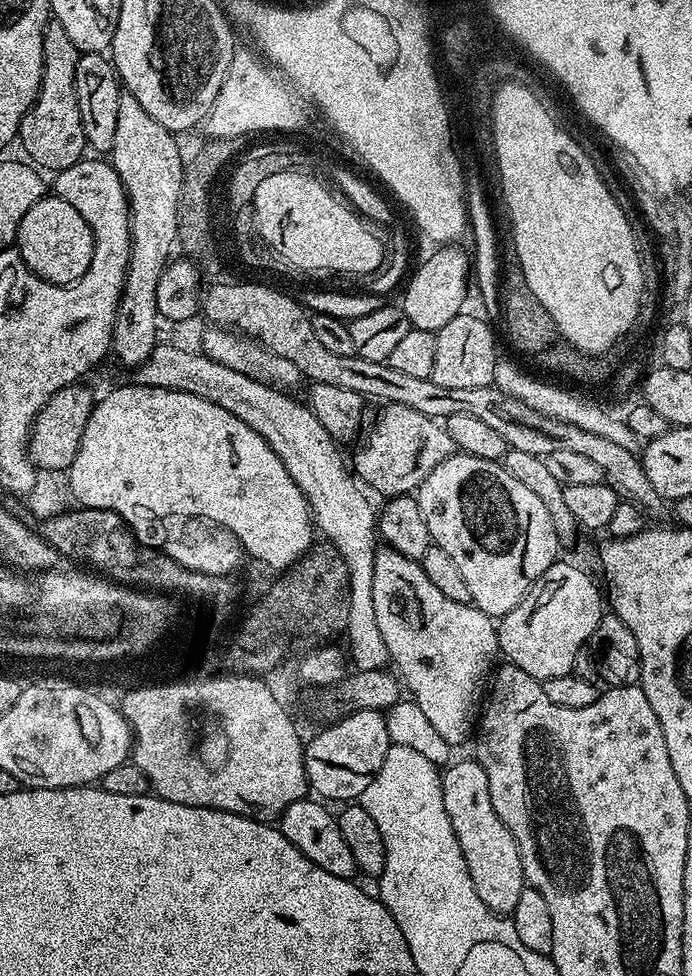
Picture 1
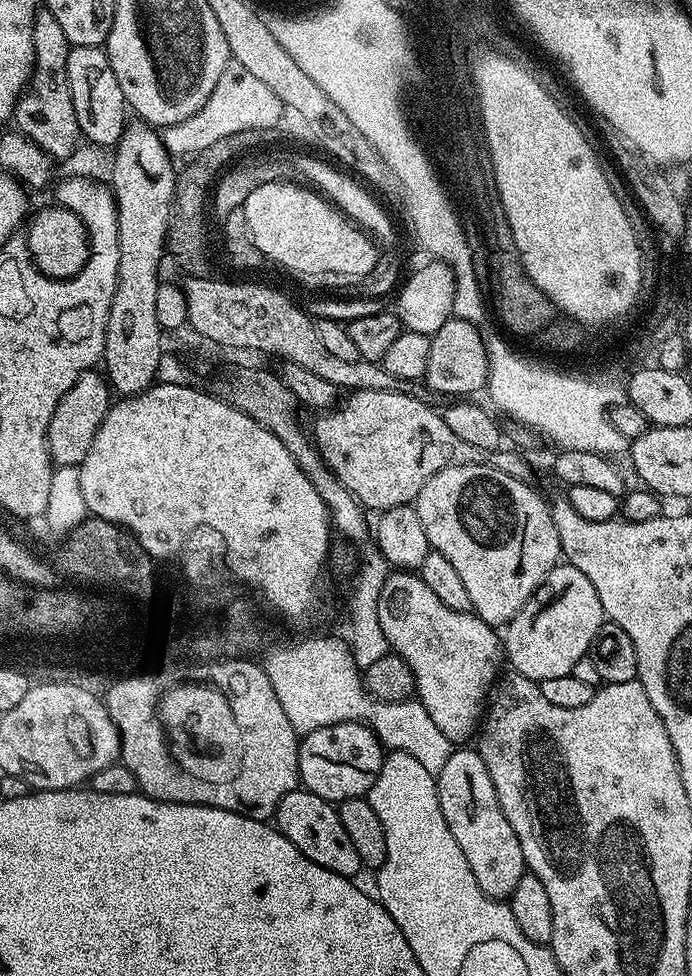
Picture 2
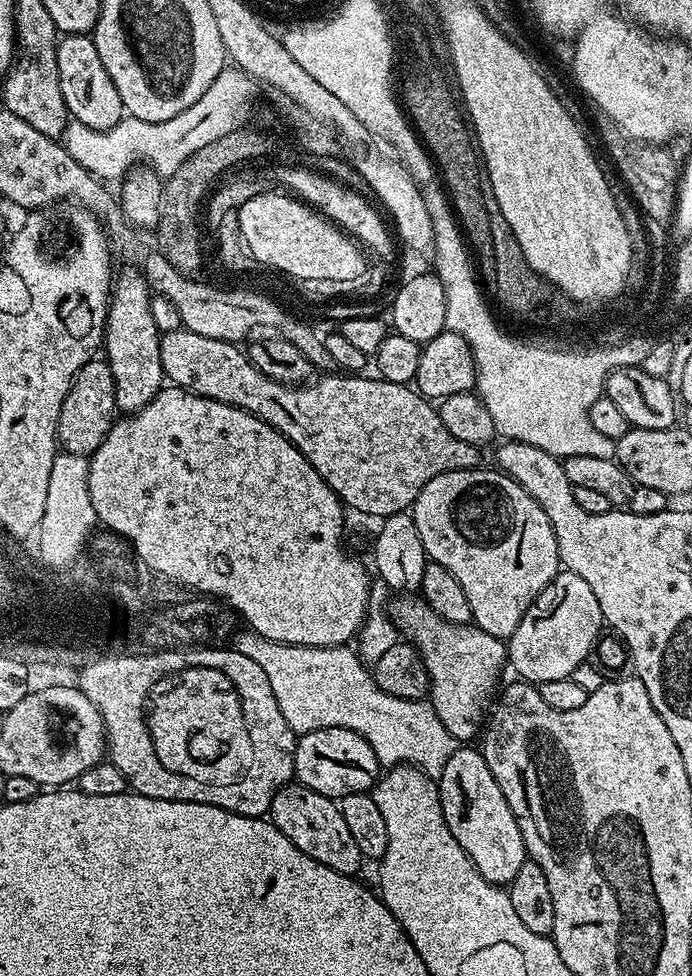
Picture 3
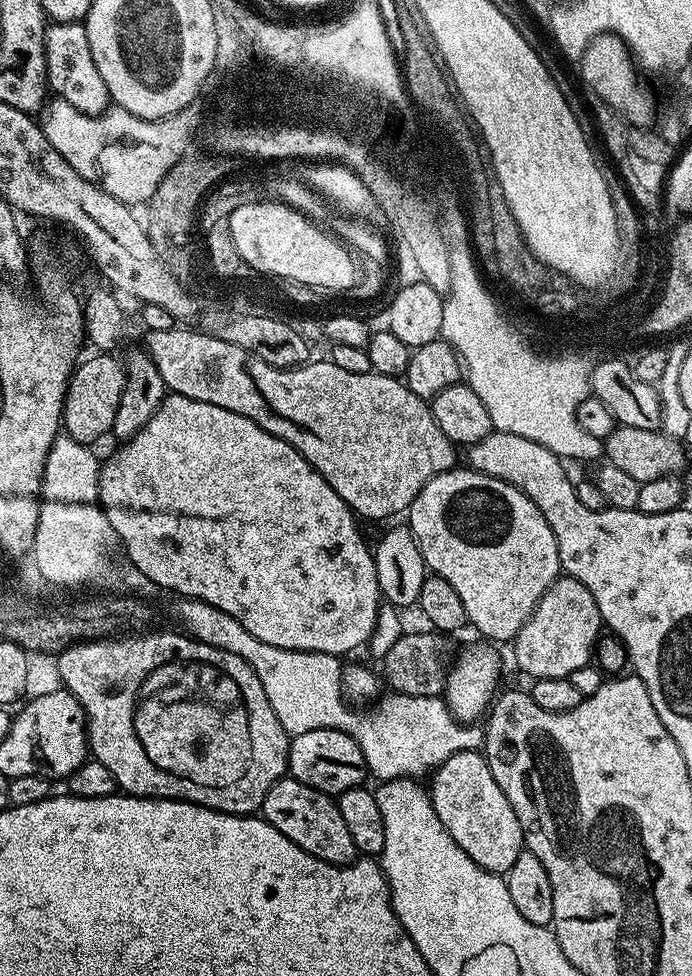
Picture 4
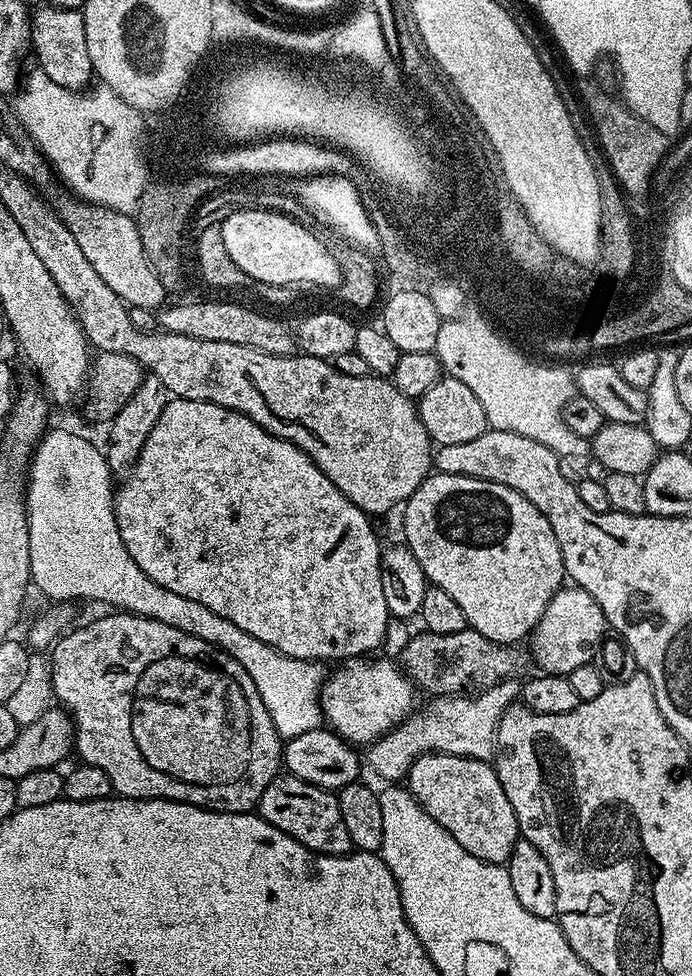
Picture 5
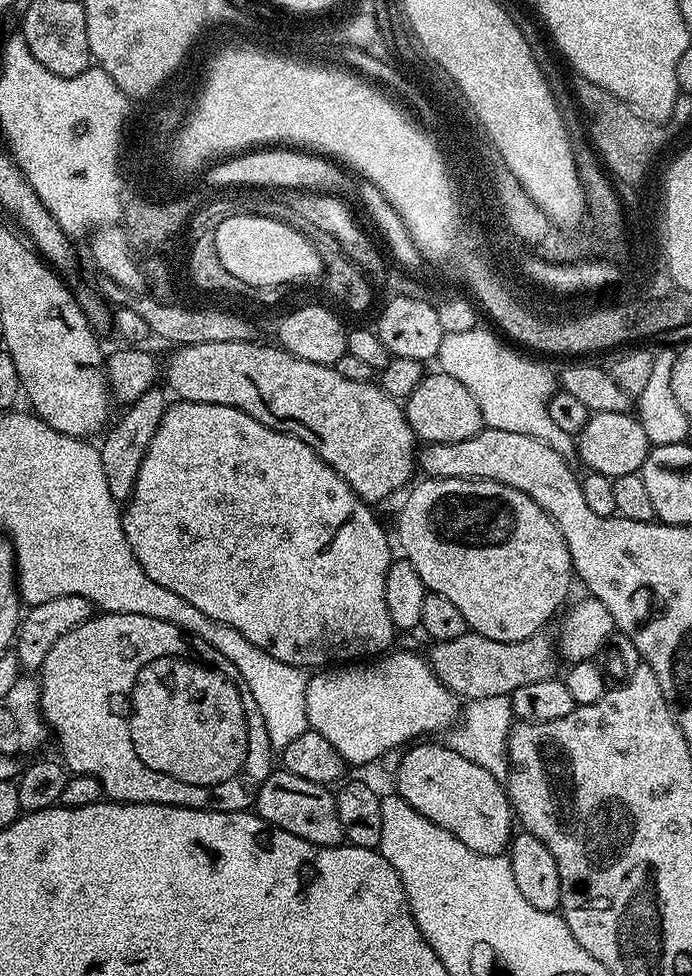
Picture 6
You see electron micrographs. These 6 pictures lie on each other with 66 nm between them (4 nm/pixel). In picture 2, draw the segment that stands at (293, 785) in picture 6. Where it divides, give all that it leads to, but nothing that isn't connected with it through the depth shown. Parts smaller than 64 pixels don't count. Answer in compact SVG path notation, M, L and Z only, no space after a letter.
M307 790L286 794L286 798L282 798L276 807L274 827L291 844L298 846L310 862L318 862L318 866L349 878L356 878L362 872L358 850L354 850L354 842L350 842L350 834L346 834L346 826L342 826L342 818L333 801L318 798L318 794Z

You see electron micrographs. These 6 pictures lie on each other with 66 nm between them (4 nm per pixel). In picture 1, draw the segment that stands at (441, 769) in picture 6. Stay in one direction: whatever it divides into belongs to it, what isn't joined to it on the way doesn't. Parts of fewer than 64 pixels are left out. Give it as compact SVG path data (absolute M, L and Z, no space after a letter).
M475 758L449 763L442 772L442 802L450 818L450 826L462 846L466 858L466 870L470 870L470 882L478 890L478 898L486 902L492 912L511 914L518 906L518 898L526 887L522 858L514 842L512 832L506 830L502 818L494 814L494 802L490 802L490 782L486 782L486 770Z

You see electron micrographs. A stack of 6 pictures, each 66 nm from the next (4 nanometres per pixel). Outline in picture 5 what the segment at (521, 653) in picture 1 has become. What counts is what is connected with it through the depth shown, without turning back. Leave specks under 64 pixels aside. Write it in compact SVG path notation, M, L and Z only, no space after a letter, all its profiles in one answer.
M575 586L561 587L560 591L550 598L542 618L536 624L530 637L530 656L541 673L553 676L567 676L597 659L598 649L606 636L606 621L602 606L594 602L586 590Z

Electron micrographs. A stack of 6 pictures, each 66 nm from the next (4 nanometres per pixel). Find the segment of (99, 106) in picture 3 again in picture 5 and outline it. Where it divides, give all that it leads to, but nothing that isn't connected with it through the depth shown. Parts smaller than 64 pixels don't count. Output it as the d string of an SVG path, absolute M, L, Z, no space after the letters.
M45 8L32 12L32 46L36 52L35 63L46 74L46 78L66 86L66 90L78 92L93 83L94 73L90 62L90 50L86 50L86 26L83 11L74 8Z

